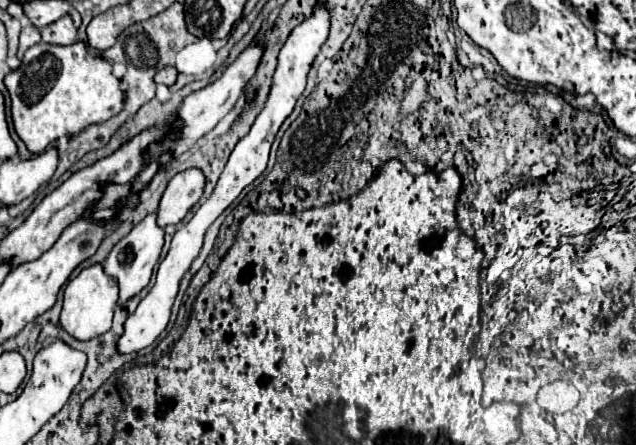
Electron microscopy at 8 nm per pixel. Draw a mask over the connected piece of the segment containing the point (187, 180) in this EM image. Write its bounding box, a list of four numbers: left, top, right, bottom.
[157,168,205,228]

